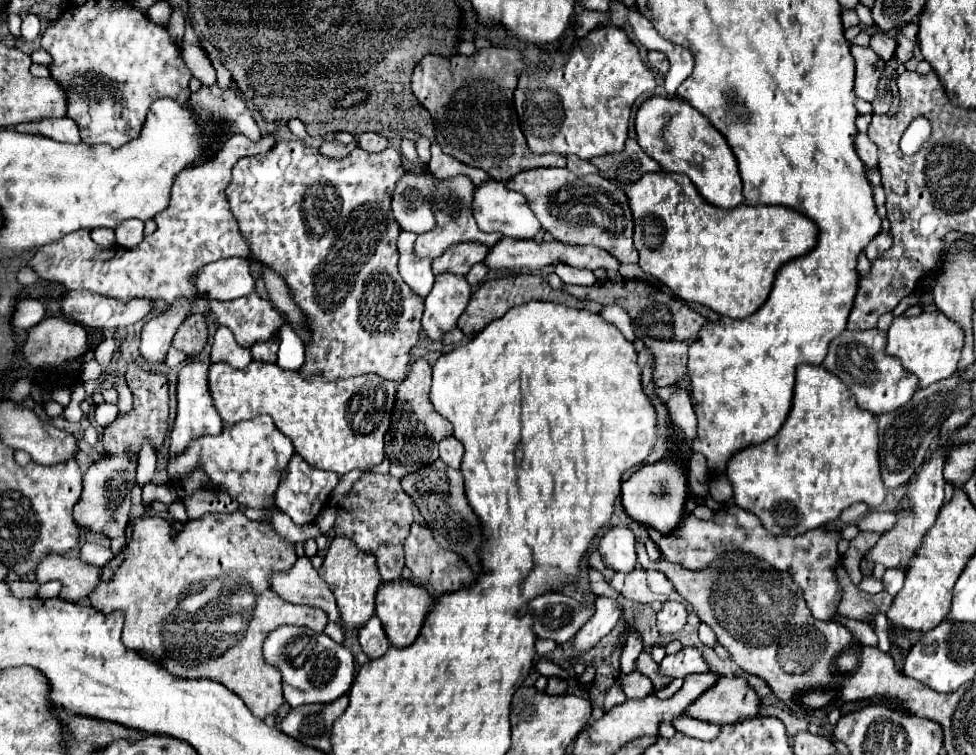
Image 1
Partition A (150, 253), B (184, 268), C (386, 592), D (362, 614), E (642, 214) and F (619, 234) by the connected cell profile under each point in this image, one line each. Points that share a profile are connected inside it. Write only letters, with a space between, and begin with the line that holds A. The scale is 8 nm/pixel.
A B
C
D
E
F

